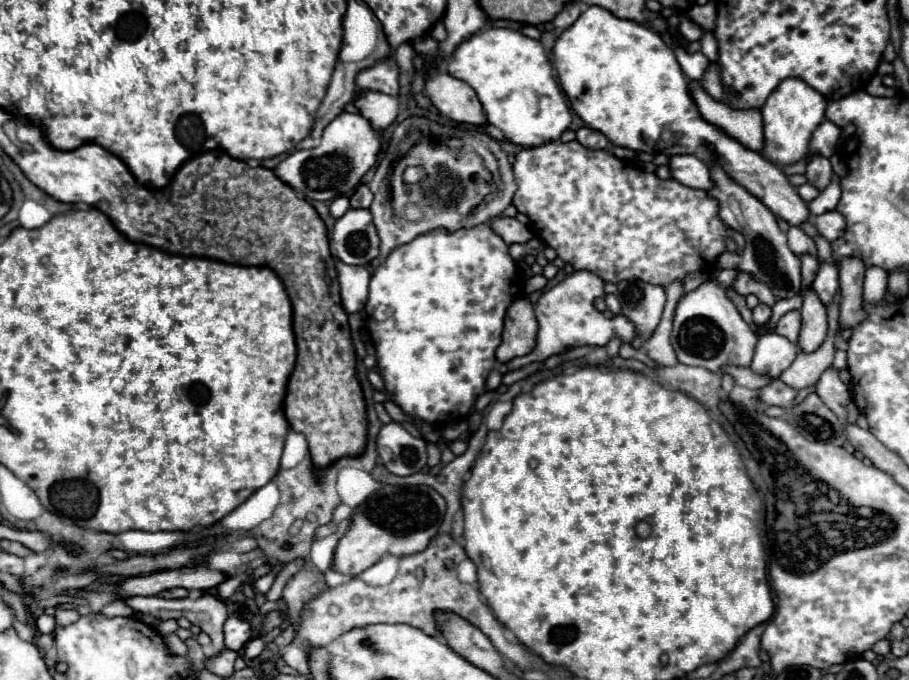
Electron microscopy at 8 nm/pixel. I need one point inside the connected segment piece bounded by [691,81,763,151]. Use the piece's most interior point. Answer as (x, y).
(746, 126)

